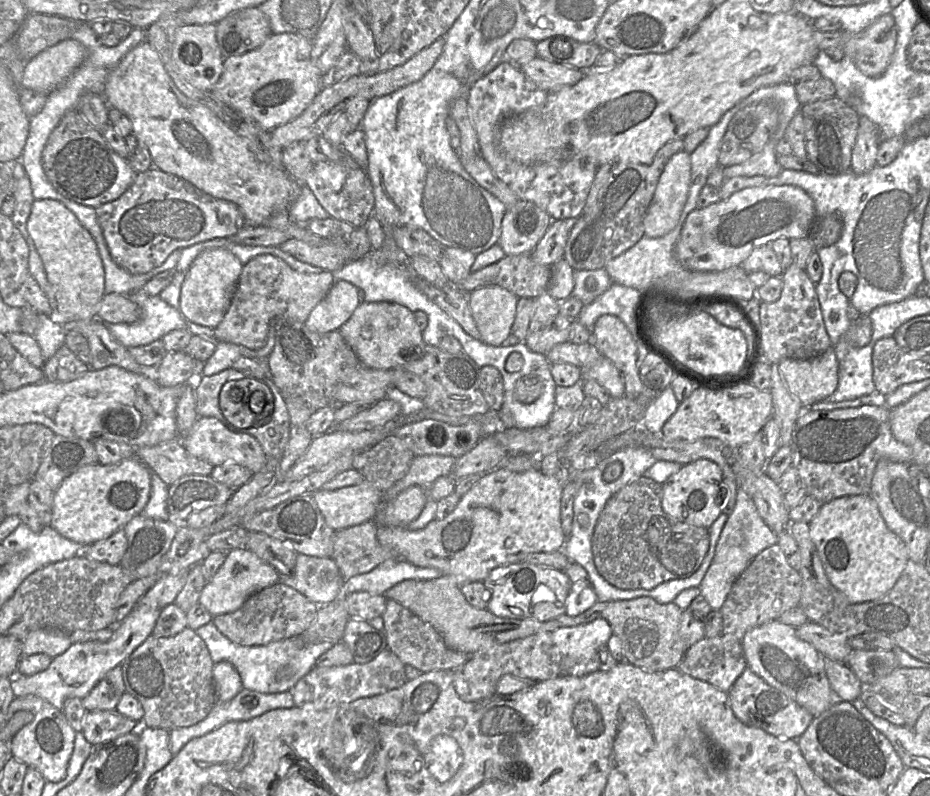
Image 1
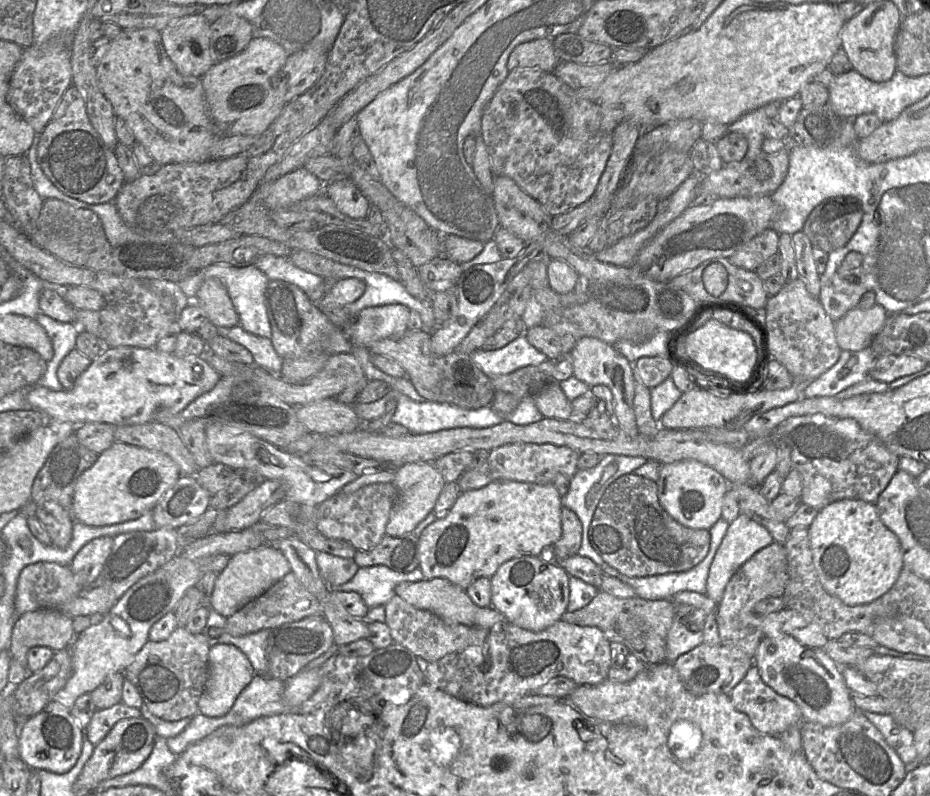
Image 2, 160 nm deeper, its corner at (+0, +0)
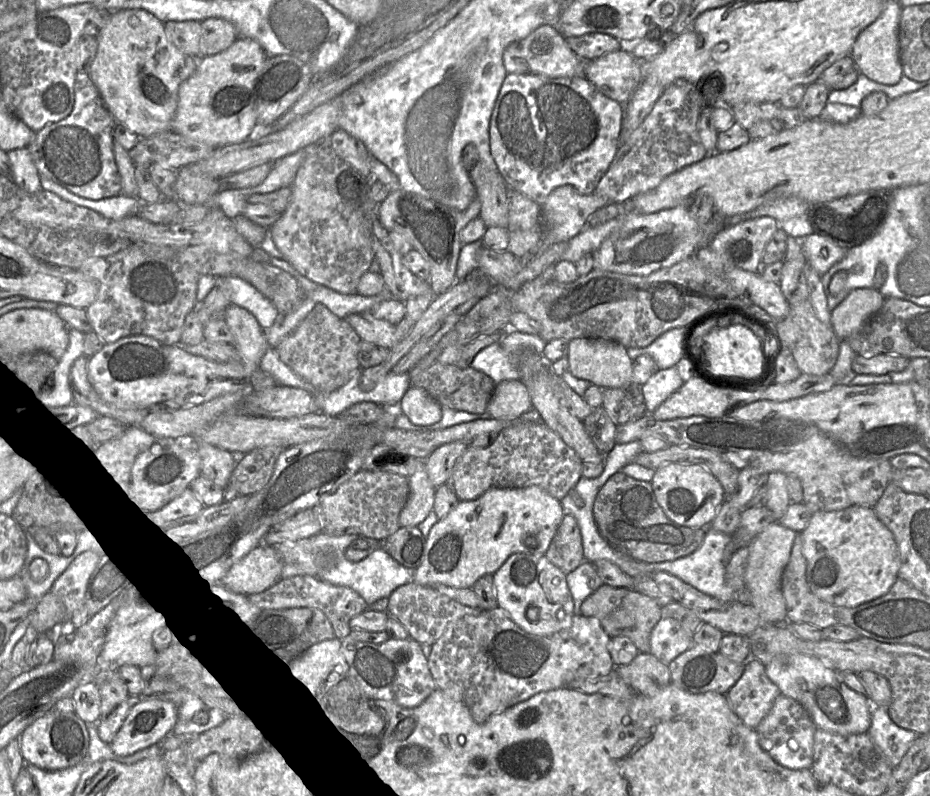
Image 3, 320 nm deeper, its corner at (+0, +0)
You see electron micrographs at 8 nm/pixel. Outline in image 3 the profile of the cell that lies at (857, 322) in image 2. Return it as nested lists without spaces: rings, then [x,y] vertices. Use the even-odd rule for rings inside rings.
[[[855,289],[831,312],[831,327],[840,340],[859,332],[884,302],[880,291]]]

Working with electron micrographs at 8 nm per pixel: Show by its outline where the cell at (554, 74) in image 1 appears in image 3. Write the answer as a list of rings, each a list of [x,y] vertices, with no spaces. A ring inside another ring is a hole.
[[[619,49],[586,61],[584,76],[605,96],[625,105],[642,83],[642,61],[630,49]]]

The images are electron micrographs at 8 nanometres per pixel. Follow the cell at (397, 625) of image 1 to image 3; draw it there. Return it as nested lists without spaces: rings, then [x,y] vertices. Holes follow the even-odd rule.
[[[413,581],[395,588],[387,598],[386,613],[407,632],[408,638],[420,645],[432,646],[445,632],[449,623],[466,615],[479,615],[481,609],[465,606],[439,593],[434,586],[423,586]]]

